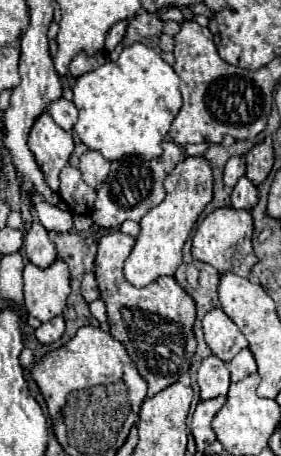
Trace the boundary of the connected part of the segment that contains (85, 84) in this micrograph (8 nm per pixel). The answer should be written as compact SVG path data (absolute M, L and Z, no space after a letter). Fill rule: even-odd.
M132 44L122 50L116 62L106 62L82 74L76 78L72 92L74 106L78 108L74 132L90 150L98 150L106 160L122 160L122 156L160 158L160 144L182 108L180 78L158 52L144 44Z

